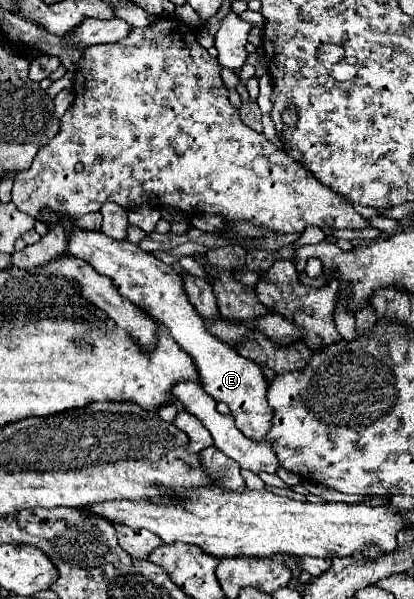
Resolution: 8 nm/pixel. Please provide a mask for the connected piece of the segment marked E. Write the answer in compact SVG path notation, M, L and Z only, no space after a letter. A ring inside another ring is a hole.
M41 211L41 221L47 225L47 229L65 227L67 251L91 263L99 273L111 277L125 299L145 309L159 325L163 325L169 331L169 335L175 339L175 343L185 353L191 355L205 393L211 395L215 401L223 401L229 405L235 425L249 439L263 441L265 433L271 427L271 415L273 415L273 409L269 409L265 397L267 395L265 375L253 361L241 357L235 349L231 349L227 343L223 343L221 339L209 333L207 321L199 317L195 307L189 303L189 297L185 295L183 279L173 271L173 267L165 265L153 253L143 251L135 243L109 239L103 231L81 231L81 227L75 227L75 217L57 215L53 211Z

